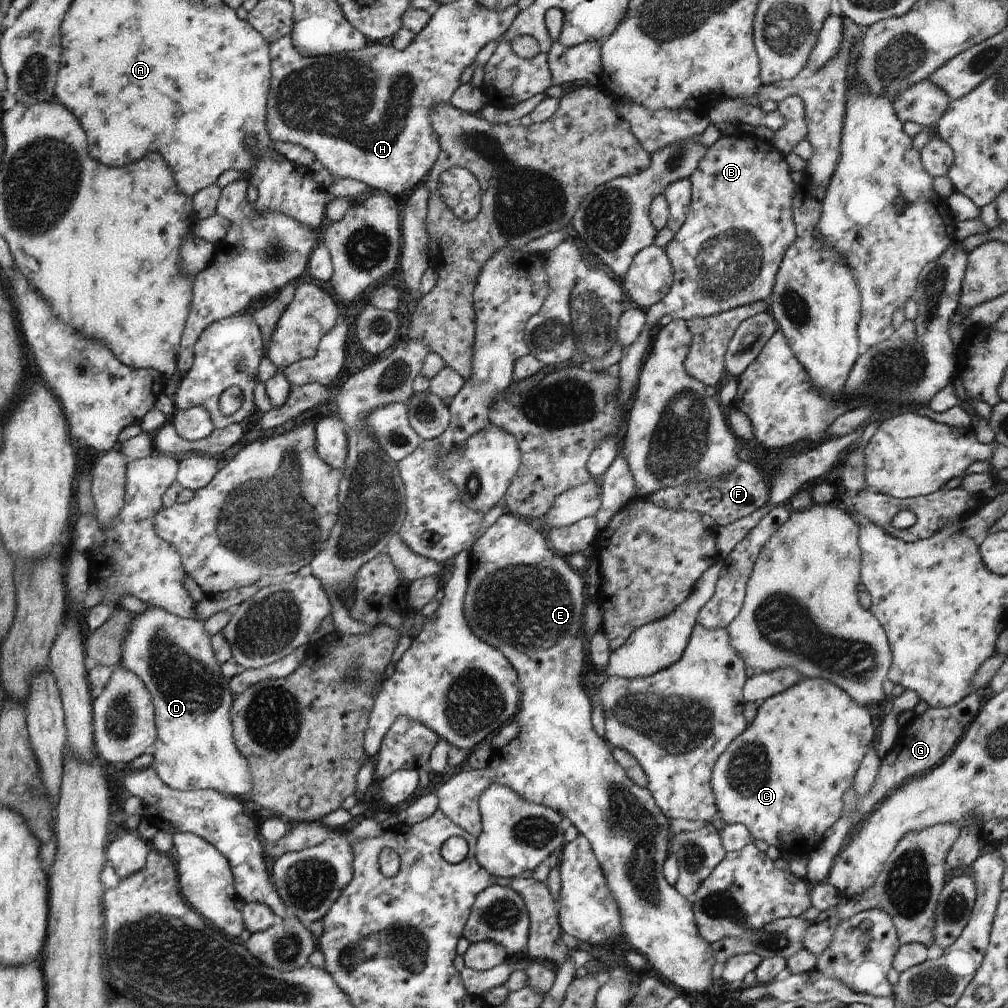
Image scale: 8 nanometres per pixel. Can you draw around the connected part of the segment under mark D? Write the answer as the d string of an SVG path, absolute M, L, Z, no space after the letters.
M148 605L142 614L132 615L128 632L122 642L122 664L134 672L152 696L156 714L157 741L154 744L152 768L158 778L169 788L178 791L213 789L220 794L236 797L252 792L252 772L248 760L240 754L233 740L230 710L236 696L223 676L221 665L216 662L210 640L204 632L204 622L182 619L156 606Z

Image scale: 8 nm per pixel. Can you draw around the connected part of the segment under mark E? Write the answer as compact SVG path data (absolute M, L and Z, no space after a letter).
M509 512L502 514L502 516L500 516L498 520L496 520L496 522L494 522L494 524L480 536L480 538L478 538L478 540L475 540L475 544L468 552L471 568L468 580L468 590L466 590L466 596L464 596L464 616L466 616L466 621L468 622L468 626L470 626L470 630L472 630L476 636L480 636L480 640L484 640L485 642L488 642L490 646L494 646L494 648L498 648L500 652L504 652L506 660L512 664L512 668L514 668L516 674L518 674L518 682L520 682L520 710L515 715L513 721L518 724L520 732L518 732L516 740L512 740L508 745L494 751L492 758L490 758L490 764L484 769L473 770L470 767L464 767L471 754L470 750L453 747L448 756L448 763L459 769L458 772L456 772L456 774L454 774L454 776L452 776L452 778L450 778L450 780L448 780L448 782L446 782L446 784L444 784L436 793L439 801L438 809L444 816L446 816L446 818L448 818L448 820L450 820L450 822L454 822L454 824L460 826L462 830L468 832L468 834L471 834L476 839L478 839L478 836L482 833L483 828L480 809L477 807L478 798L480 797L480 794L482 794L488 786L492 786L492 784L504 784L504 786L512 788L520 798L524 798L527 802L544 804L544 806L548 806L548 808L560 812L560 815L563 818L568 818L568 820L576 826L579 835L584 836L591 845L591 850L600 866L600 870L602 870L602 874L604 874L604 880L606 880L608 890L610 890L614 902L618 904L618 912L620 912L620 922L622 922L622 926L624 926L624 934L626 934L626 938L630 940L630 944L638 950L638 954L644 956L646 961L652 964L658 973L662 974L664 978L667 978L670 982L678 986L678 988L681 988L682 991L685 991L686 993L700 992L700 994L708 992L708 990L714 986L718 974L714 952L712 952L710 944L698 934L698 928L696 928L696 922L694 922L694 912L691 902L688 901L687 898L684 898L682 894L679 894L674 889L674 886L668 884L664 879L663 865L668 859L670 842L672 840L670 820L656 805L652 792L650 792L648 788L637 786L630 780L630 778L628 778L628 776L626 776L624 770L622 770L618 765L618 762L614 759L612 753L613 748L607 741L598 736L592 725L592 700L588 691L583 687L585 679L585 674L583 672L584 664L586 662L586 660L584 660L584 653L586 652L587 641L583 631L583 611L585 610L584 582L582 582L580 574L576 572L576 570L586 568L586 564L589 564L587 553L572 554L569 558L564 558L556 551L553 551L549 546L547 539L543 538L540 532L524 521L518 520L516 516L513 516Z

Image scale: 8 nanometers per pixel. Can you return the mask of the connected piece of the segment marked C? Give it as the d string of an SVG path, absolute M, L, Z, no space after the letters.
M802 679L799 684L764 700L764 703L758 708L758 714L756 714L752 724L748 724L748 728L718 758L718 762L716 762L714 770L712 770L710 782L714 792L716 807L718 808L717 816L722 820L722 824L725 825L742 824L754 839L762 840L767 845L777 847L782 852L786 852L791 856L812 853L814 848L824 838L828 828L831 828L832 824L835 824L841 818L840 814L842 814L842 806L844 806L844 802L842 802L844 792L852 786L857 771L861 766L862 758L870 750L870 744L873 744L875 736L876 729L874 729L874 724L872 724L872 718L868 710L864 706L856 704L844 690L841 690L836 684L825 679Z

